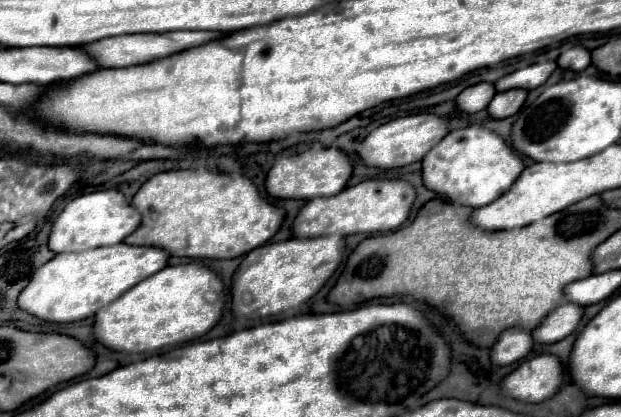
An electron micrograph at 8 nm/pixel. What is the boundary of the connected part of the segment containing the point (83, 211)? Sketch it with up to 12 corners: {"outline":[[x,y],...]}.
{"outline":[[115,188],[67,202],[49,234],[59,252],[123,242],[141,224]]}

